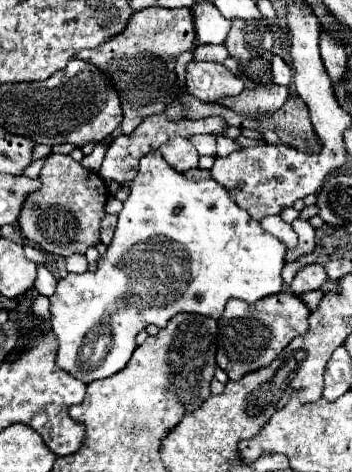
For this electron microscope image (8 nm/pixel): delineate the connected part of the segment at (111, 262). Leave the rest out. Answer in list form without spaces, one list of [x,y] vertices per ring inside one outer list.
[[[151,151],[139,161],[139,171],[129,183],[129,197],[119,213],[113,241],[105,255],[97,259],[97,271],[67,273],[59,279],[51,299],[51,329],[57,337],[57,367],[71,377],[91,383],[123,369],[133,355],[135,335],[147,325],[165,327],[177,313],[199,313],[221,317],[227,299],[235,297],[255,303],[261,297],[283,289],[281,269],[285,265],[285,245],[265,233],[245,209],[227,195],[227,189],[213,179],[191,181],[163,161],[161,153]]]

